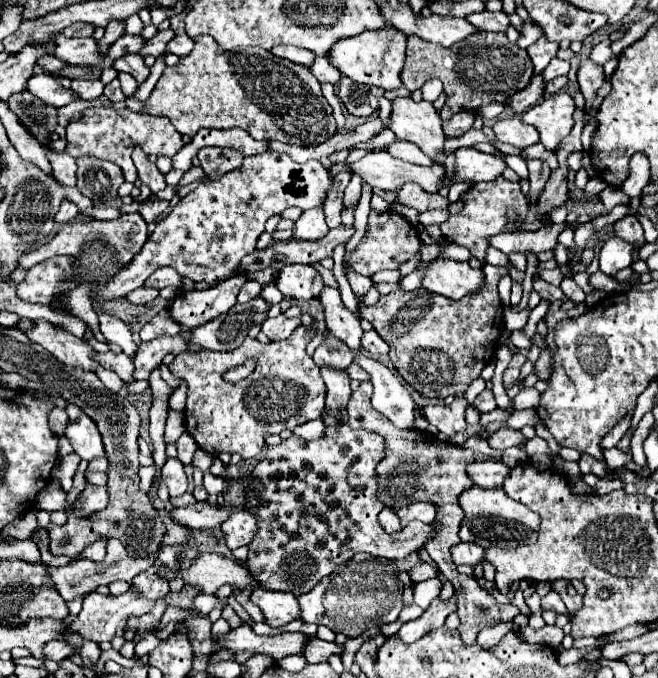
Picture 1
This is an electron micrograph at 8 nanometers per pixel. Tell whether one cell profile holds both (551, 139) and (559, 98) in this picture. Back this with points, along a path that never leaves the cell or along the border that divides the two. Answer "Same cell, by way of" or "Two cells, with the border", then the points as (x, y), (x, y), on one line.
Same cell, by way of (556, 119)

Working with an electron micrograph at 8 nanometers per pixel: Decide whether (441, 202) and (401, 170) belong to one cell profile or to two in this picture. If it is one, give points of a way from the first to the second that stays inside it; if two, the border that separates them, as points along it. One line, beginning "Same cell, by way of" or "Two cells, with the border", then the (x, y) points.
Two cells, with the border (397, 192), (399, 192), (399, 189), (401, 189), (403, 185), (406, 185), (410, 182), (420, 185), (425, 191), (428, 191), (429, 193), (437, 192)

